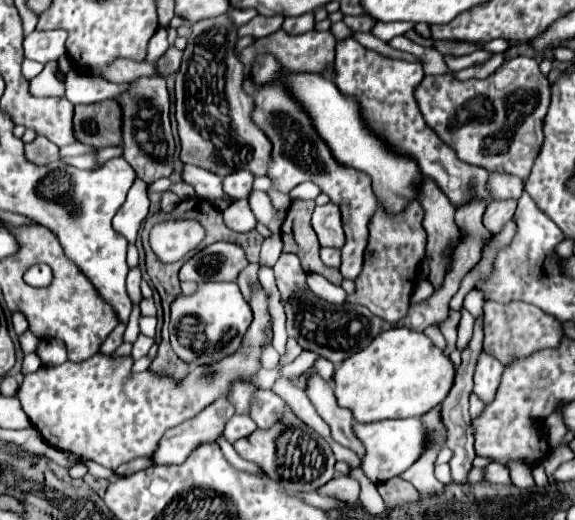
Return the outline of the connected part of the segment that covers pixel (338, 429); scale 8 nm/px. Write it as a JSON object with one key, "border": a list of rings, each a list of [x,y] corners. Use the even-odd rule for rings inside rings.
{"border":[[[318,374],[310,376],[308,386],[306,386],[306,394],[312,400],[312,404],[316,406],[318,414],[330,424],[332,428],[332,438],[350,448],[352,452],[356,452],[356,456],[362,460],[362,442],[354,436],[354,416],[350,416],[350,410],[342,408],[332,392],[332,386],[328,382],[324,382]]]}

